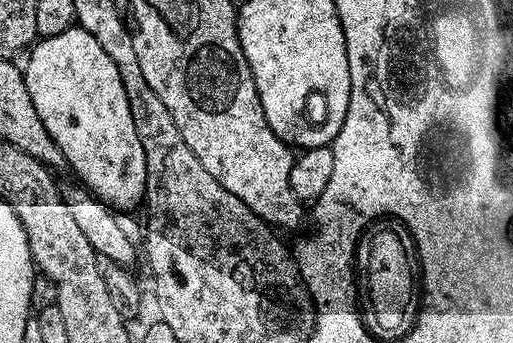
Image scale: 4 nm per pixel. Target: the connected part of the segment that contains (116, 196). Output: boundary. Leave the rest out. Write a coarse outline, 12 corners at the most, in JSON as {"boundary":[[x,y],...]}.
{"boundary":[[80,26],[32,45],[47,134],[113,210],[145,195],[127,90]]}

